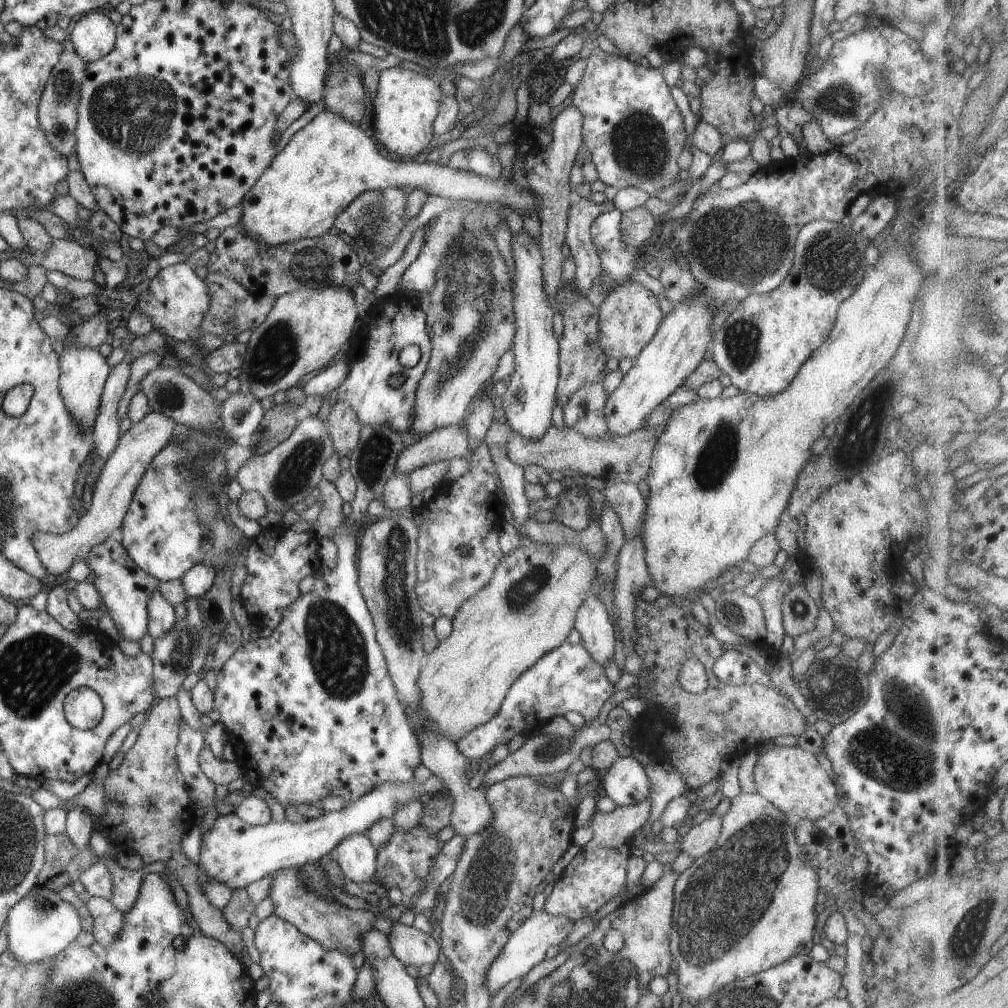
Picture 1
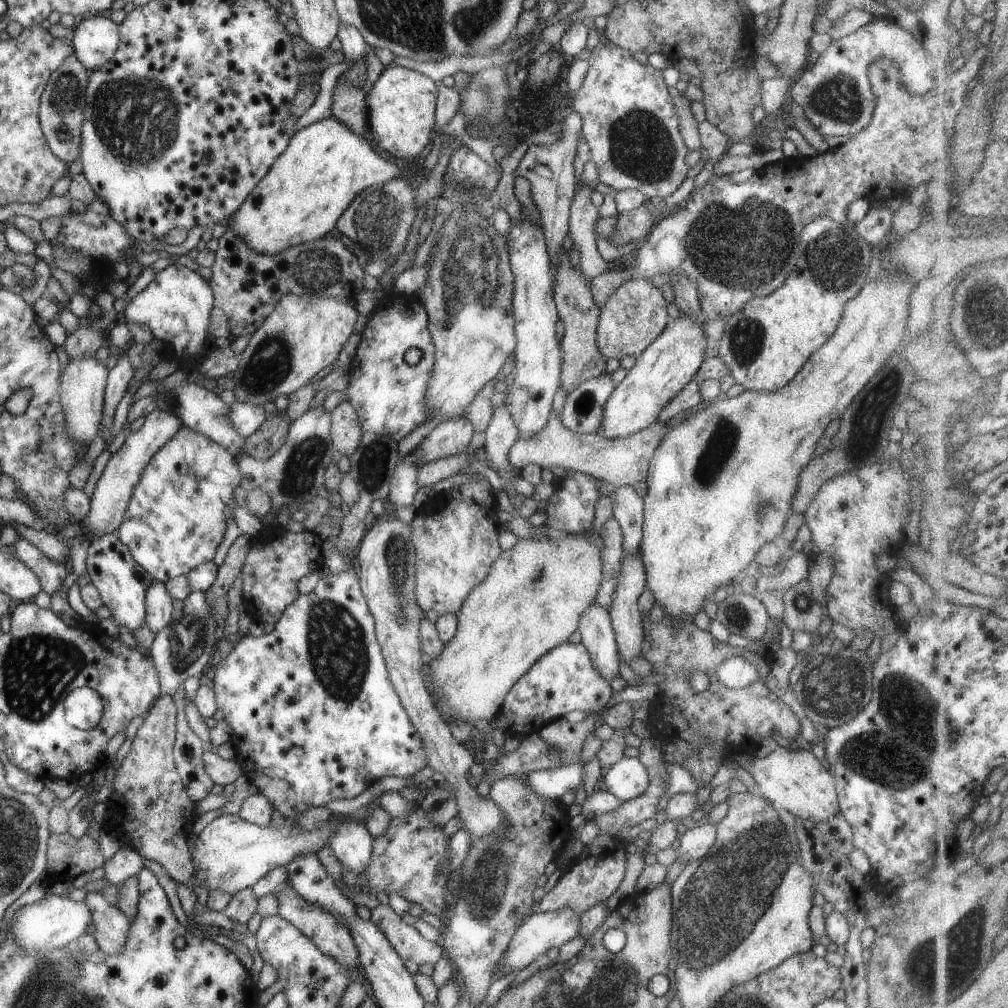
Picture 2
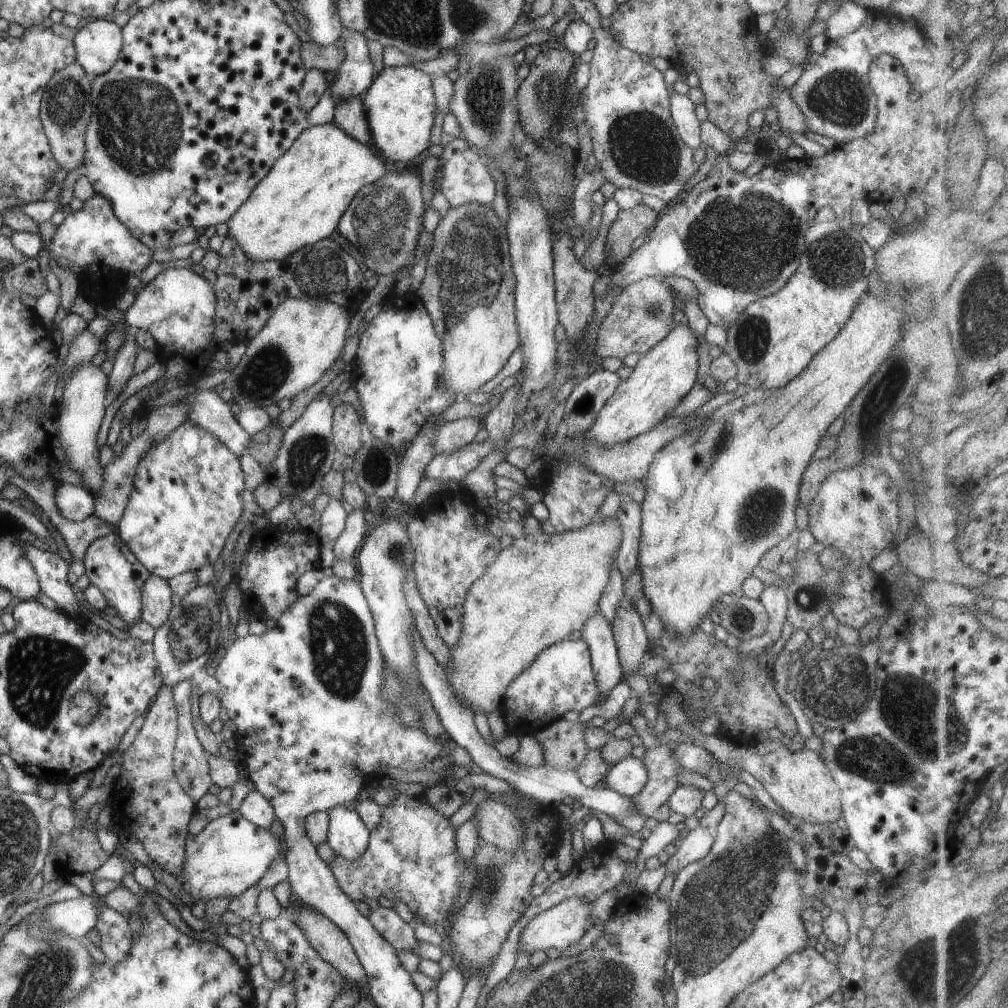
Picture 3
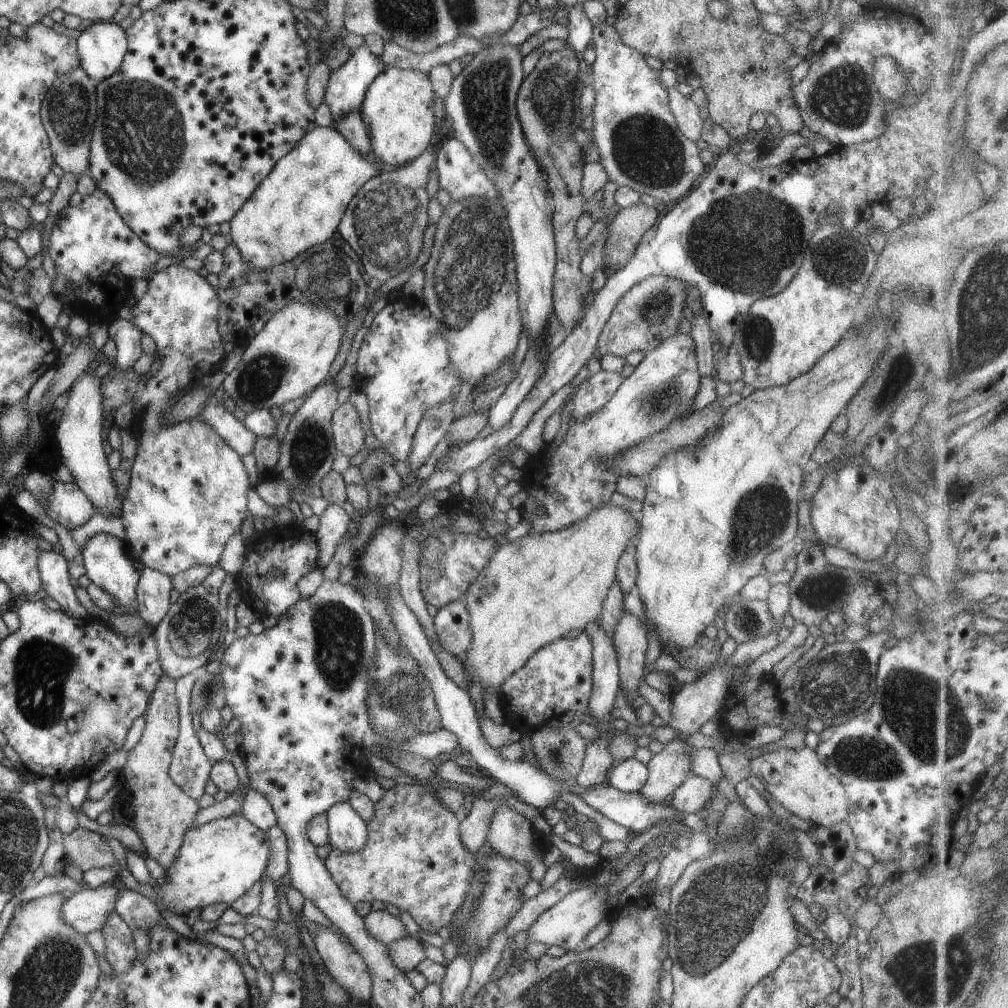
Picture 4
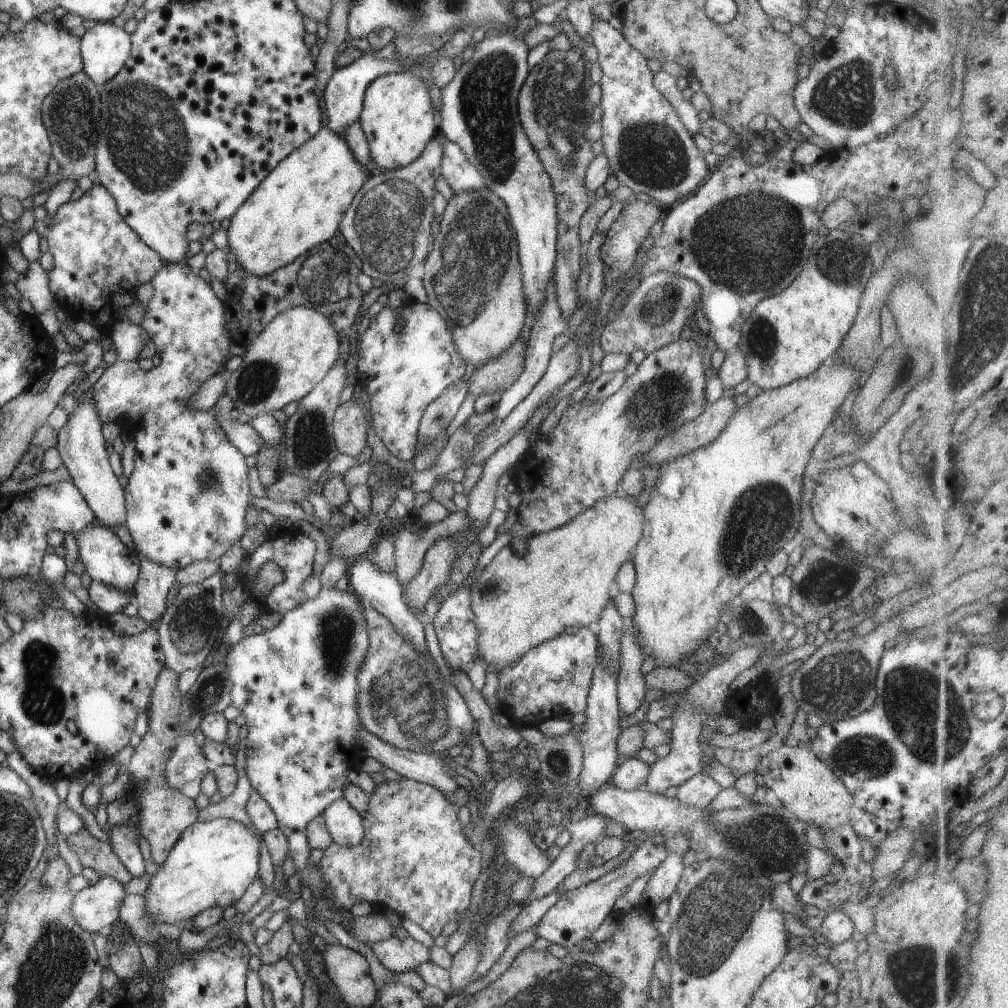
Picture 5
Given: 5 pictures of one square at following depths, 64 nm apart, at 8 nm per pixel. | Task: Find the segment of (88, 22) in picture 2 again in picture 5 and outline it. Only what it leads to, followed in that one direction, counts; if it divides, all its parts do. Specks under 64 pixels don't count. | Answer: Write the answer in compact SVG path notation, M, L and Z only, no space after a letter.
M113 22L96 23L78 38L82 70L97 86L117 75L130 54L130 37Z

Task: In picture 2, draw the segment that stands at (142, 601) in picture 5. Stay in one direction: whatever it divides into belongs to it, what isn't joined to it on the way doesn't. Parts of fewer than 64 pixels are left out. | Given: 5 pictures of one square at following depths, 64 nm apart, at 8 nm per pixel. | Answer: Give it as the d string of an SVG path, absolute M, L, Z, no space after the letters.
M153 579L149 588L145 590L144 598L144 623L151 632L156 633L171 622L171 612L173 612L171 599L165 590L164 583Z

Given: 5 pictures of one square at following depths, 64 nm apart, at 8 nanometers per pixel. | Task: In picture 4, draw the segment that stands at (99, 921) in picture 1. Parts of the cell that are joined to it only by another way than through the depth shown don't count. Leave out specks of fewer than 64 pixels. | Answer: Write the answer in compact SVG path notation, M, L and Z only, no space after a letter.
M114 911L106 915L106 920L98 929L105 939L104 958L115 973L126 972L136 956L131 929Z

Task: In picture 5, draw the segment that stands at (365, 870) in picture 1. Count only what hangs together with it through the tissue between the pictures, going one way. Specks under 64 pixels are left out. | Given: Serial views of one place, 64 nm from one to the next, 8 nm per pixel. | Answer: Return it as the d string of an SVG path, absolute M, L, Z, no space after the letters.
M343 798L331 802L322 813L332 843L343 847L355 847L364 834L362 816Z

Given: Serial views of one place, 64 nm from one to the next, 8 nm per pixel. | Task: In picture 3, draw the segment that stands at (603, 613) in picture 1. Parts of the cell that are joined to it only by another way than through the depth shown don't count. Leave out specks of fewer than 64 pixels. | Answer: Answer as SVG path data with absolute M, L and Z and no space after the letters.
M597 610L583 622L580 632L590 655L590 666L596 684L602 692L598 704L602 704L613 687L623 678L612 626Z

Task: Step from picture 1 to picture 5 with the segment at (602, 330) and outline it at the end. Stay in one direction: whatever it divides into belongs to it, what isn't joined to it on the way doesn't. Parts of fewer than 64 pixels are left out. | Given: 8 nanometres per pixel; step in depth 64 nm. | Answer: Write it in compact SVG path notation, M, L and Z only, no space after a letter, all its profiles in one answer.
M655 272L645 276L638 282L638 286L622 301L620 308L614 312L612 318L603 326L601 336L599 336L599 345L602 353L618 353L631 355L635 350L642 351L645 355L670 344L682 333L694 326L693 308L696 306L696 300L701 298L699 286L692 280L676 276L675 274Z

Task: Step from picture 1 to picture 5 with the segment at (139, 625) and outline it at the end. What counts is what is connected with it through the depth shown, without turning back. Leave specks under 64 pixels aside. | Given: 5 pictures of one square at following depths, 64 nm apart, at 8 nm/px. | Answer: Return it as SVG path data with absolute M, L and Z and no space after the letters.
M89 524L75 536L75 540L79 551L79 560L83 563L84 572L87 573L91 581L105 584L123 594L132 592L140 568L140 557L134 549L127 548L111 529L101 525L92 527Z

